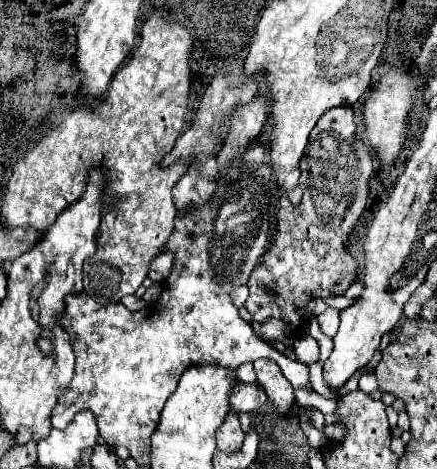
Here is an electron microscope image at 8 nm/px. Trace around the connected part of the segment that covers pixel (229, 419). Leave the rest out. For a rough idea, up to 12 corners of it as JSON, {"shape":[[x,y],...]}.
{"shape":[[228,413],[216,431],[216,449],[240,451],[244,433],[238,415]]}

